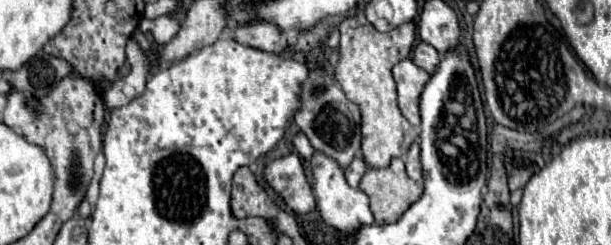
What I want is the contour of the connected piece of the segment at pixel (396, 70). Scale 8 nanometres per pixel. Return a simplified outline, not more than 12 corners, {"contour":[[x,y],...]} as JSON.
{"contour":[[407,57],[393,67],[401,115],[419,129],[419,95],[429,79]]}

